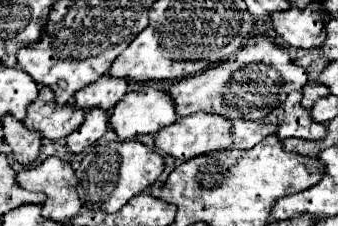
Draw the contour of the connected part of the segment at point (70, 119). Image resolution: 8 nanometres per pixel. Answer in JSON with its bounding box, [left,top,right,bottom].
[25,87,85,141]

